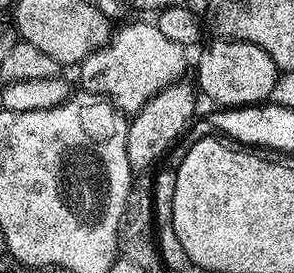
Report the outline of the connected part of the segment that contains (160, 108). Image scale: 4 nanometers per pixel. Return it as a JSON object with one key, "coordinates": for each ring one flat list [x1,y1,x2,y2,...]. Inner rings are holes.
{"coordinates":[[180,79,167,85,164,89,157,91,151,96,149,101,127,122,127,138,125,139,125,151,129,155,129,163,132,170,147,171,152,167,150,165,158,166,163,156,167,153,167,148,182,135,187,129,187,124,195,117,195,93,197,97,197,89,194,84,191,85,187,79]]}

